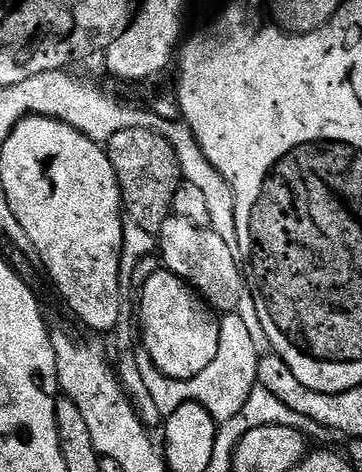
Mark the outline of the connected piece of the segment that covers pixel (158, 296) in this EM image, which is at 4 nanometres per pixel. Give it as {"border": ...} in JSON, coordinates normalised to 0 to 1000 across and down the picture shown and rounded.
{"border":[[[428,572],[387,610],[392,720],[420,767],[453,797],[514,805],[550,794],[591,758],[608,727],[605,672],[566,636],[486,581]]]}

